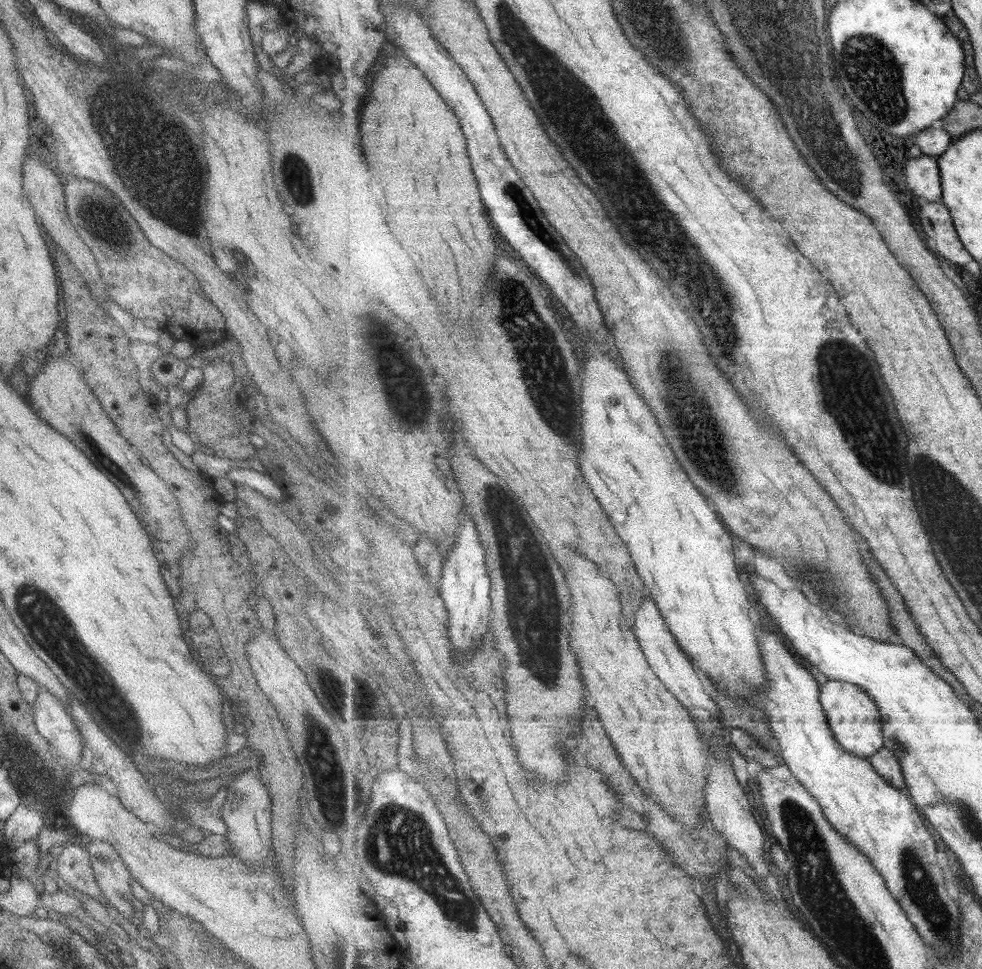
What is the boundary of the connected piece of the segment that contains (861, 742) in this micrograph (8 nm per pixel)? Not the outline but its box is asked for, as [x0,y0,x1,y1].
[820,680,884,758]

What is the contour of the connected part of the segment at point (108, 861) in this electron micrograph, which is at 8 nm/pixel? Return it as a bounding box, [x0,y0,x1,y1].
[86,840,134,921]

